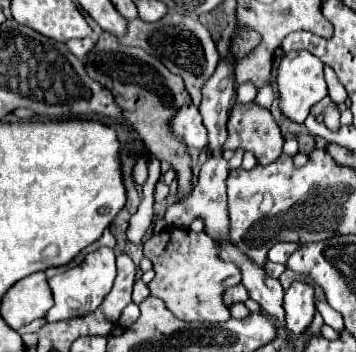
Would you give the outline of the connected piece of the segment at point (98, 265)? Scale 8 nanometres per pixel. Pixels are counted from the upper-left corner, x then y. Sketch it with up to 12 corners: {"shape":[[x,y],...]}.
{"shape":[[100,247],[52,279],[48,323],[84,317],[110,293],[116,255]]}

